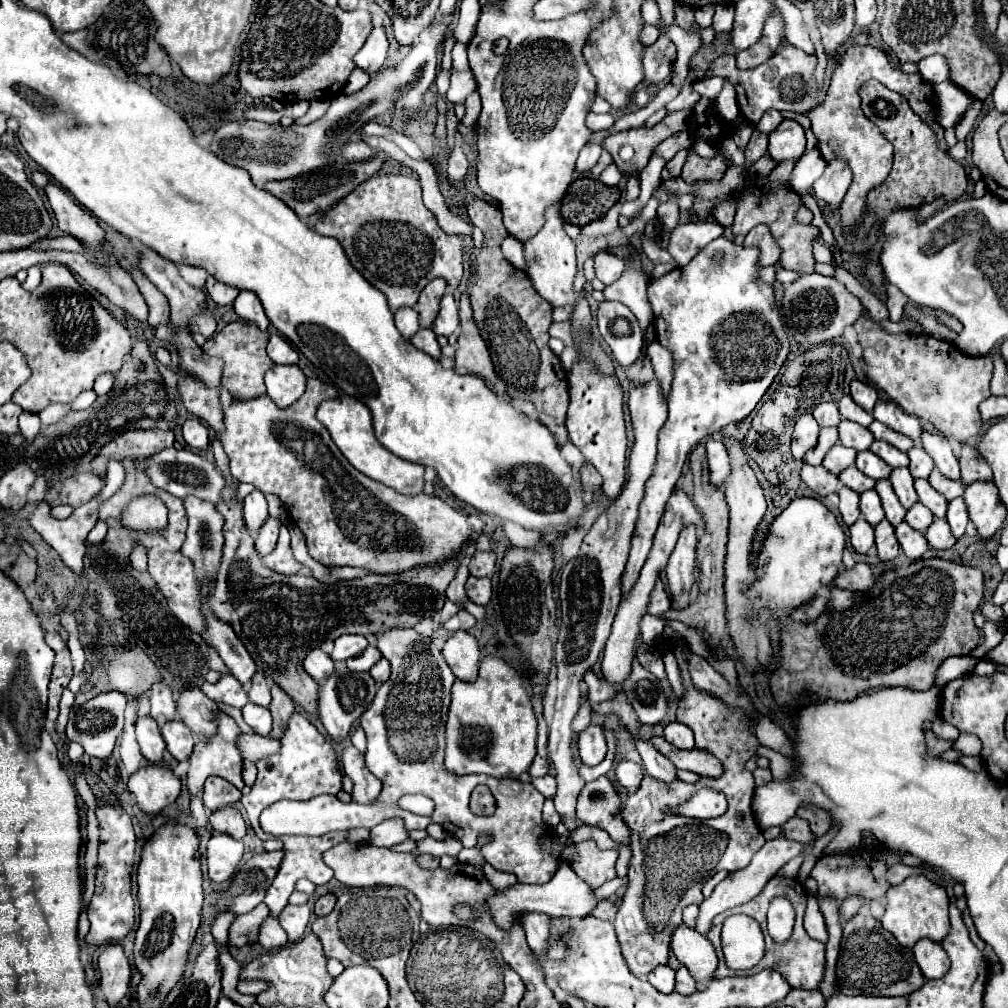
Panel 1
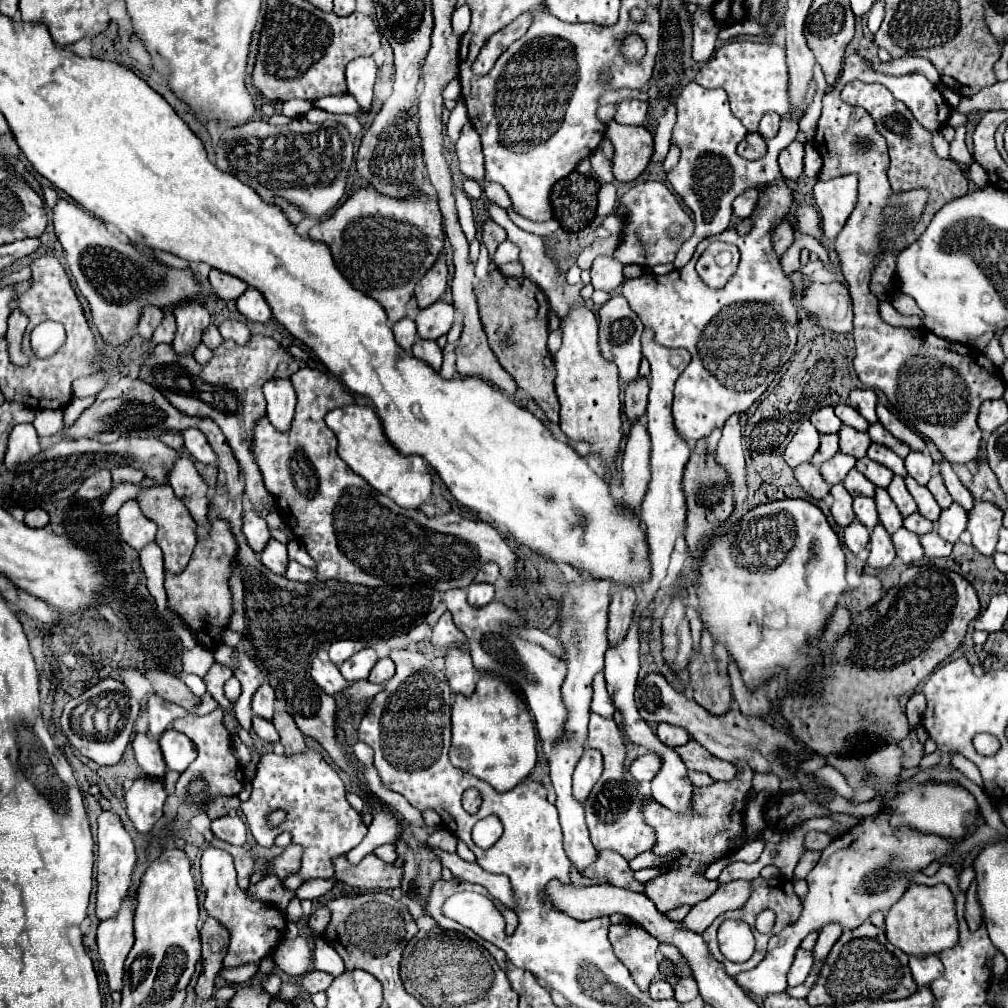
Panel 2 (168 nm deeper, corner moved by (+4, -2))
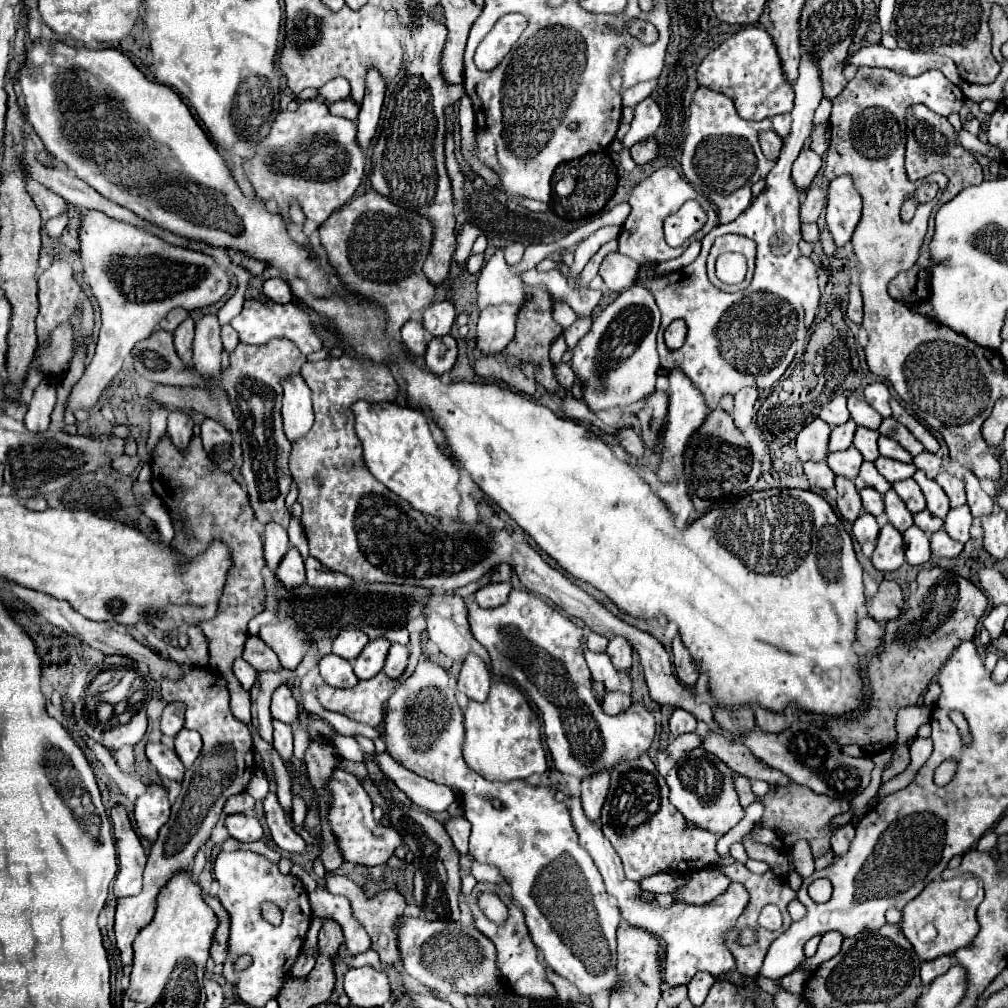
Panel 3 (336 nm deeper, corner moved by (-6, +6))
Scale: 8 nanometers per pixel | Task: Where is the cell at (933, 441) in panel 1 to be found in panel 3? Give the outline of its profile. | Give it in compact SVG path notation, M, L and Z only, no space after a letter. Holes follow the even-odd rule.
M967 472L965 478L963 478L963 482L965 482L965 494L967 494L967 504L969 504L969 508L971 508L971 514L973 514L975 518L979 518L979 516L983 516L983 514L991 514L995 502L993 502L993 498L991 498L989 494L985 494L985 492L981 490L979 480L975 478L975 474Z

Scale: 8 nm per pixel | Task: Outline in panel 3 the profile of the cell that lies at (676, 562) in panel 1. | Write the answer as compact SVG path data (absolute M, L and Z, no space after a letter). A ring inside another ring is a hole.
M679 634L675 636L671 648L673 648L673 666L675 666L675 672L677 672L679 680L681 680L685 686L691 688L691 686L697 682L697 678L699 678L699 664L691 658L691 654L689 654L689 650L683 646Z

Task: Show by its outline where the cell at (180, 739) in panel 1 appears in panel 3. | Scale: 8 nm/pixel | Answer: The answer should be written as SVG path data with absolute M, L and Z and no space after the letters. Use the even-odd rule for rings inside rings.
M183 728L175 736L175 752L181 758L183 766L189 768L195 762L195 758L199 756L199 752L201 752L201 734L195 732L195 730Z

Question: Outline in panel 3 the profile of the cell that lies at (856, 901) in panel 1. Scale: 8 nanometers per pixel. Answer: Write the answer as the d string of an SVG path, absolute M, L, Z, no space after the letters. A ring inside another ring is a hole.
M827 932L823 934L821 942L819 942L819 950L813 958L807 958L805 964L809 970L815 970L817 966L821 966L825 960L833 958L839 950L841 950L841 942L843 942L843 936L839 932Z

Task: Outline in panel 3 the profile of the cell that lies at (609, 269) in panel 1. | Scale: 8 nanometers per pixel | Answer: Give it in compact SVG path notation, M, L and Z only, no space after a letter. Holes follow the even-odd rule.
M619 252L607 254L599 268L601 278L605 280L607 288L613 292L623 292L631 288L637 280L637 272L639 272L639 264Z

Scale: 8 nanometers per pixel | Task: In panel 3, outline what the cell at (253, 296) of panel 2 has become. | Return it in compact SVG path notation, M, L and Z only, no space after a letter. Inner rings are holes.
M269 278L263 282L263 296L275 304L287 304L293 300L291 288L283 278Z

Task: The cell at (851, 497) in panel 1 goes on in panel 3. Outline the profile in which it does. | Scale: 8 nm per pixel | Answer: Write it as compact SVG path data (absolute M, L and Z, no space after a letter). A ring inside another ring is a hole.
M843 476L835 478L835 488L837 488L837 508L841 516L849 522L855 522L857 516L861 514L861 498L859 490L855 484Z

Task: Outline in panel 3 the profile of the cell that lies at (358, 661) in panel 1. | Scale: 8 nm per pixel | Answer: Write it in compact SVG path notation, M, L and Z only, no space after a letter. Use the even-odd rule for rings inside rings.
M377 638L377 640L371 640L363 648L359 658L353 662L353 670L359 680L369 680L371 676L381 672L389 646L391 646L391 642L387 638Z

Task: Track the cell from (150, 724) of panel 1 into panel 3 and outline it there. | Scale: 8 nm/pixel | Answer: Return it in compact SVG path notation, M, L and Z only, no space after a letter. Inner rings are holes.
M147 742L145 752L147 752L149 762L157 768L157 772L159 772L161 778L177 780L177 782L183 780L185 766L181 764L181 760L175 754L175 750L167 748L163 742Z

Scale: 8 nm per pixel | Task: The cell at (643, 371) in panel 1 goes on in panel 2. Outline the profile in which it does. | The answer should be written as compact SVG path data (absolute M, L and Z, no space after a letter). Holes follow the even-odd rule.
M639 378L633 382L633 386L627 386L625 390L625 406L623 412L629 422L635 422L647 412L647 394L649 394L649 380Z

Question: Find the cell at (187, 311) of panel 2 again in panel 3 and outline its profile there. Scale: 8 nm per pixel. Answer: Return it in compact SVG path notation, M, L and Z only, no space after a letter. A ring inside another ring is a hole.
M207 314L195 322L193 364L203 376L217 376L221 370L221 338L217 316Z

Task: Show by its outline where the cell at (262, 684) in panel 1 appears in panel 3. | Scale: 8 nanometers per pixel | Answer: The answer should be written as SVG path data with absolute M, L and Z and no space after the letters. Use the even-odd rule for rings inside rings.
M281 684L275 694L271 696L271 714L273 718L285 722L285 724L293 724L297 718L297 704L291 696L291 690L287 684Z

